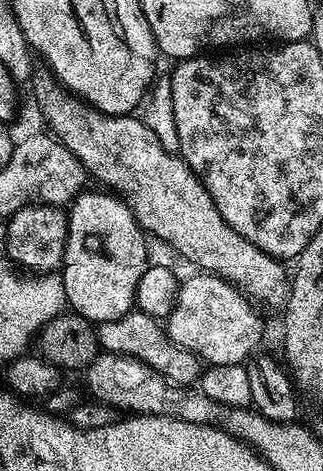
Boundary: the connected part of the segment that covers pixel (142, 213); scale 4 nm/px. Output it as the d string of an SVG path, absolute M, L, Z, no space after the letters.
M47 69L36 70L33 76L34 87L35 101L44 121L51 126L50 134L59 140L62 147L69 149L69 153L73 153L77 161L81 161L88 176L99 182L96 184L118 195L126 203L148 236L156 235L161 242L168 243L181 258L188 259L195 266L192 268L232 283L248 300L256 304L264 303L267 307L286 308L287 299L291 296L288 268L286 271L283 268L286 266L280 260L274 259L272 255L266 255L261 249L257 249L257 245L245 241L245 237L241 237L237 229L227 224L225 217L217 213L217 205L213 205L213 197L207 192L207 186L193 173L193 169L183 160L183 156L165 149L165 145L161 145L159 135L153 133L153 129L147 126L142 118L135 119L134 114L106 115L103 111L87 106L81 99L65 90Z

